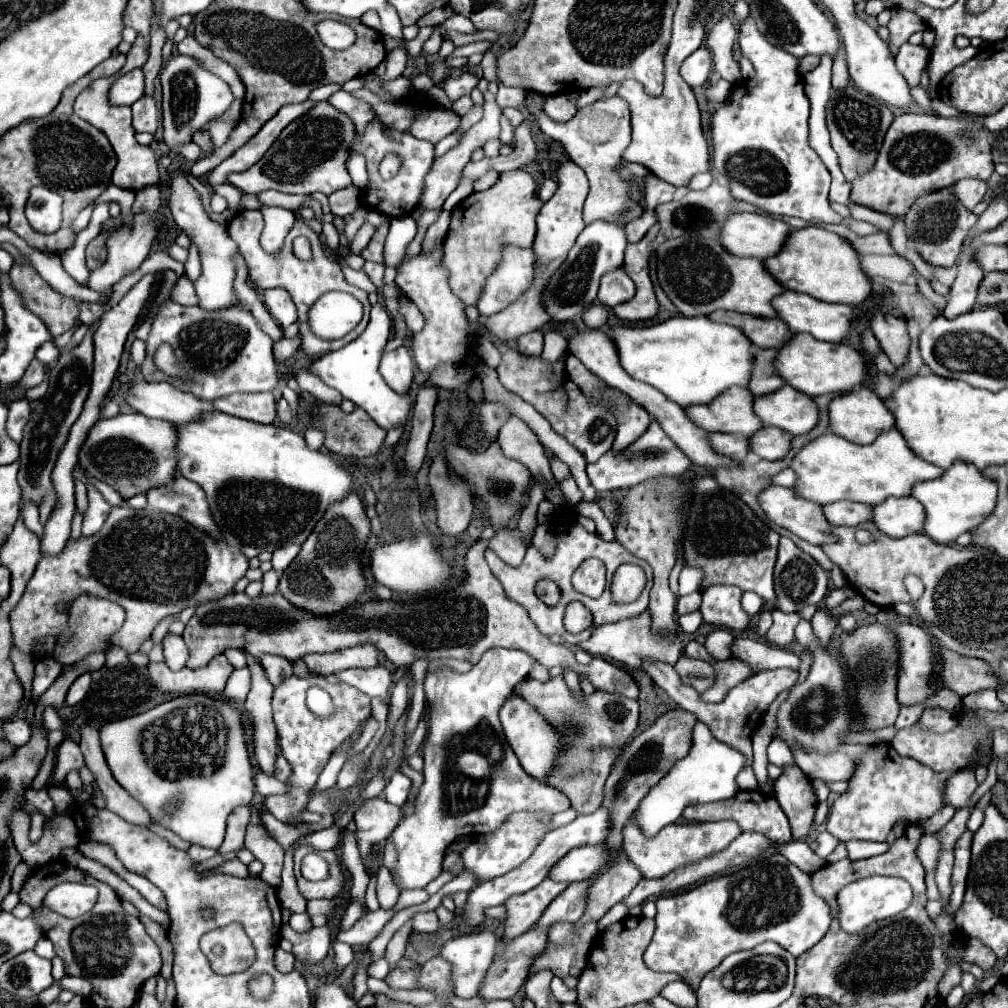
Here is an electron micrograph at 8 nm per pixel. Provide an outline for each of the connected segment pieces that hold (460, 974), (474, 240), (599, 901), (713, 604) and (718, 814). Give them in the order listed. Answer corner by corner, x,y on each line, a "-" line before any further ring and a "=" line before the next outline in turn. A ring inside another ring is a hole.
478,928
472,934
448,940
440,952
440,958
452,964
450,984
458,998
474,998
484,982
486,970
494,958
498,940
486,928
=
524,170
502,172
492,188
484,192
472,192
452,210
450,230
442,248
442,266
450,274
452,292
466,306
478,302
484,280
500,262
504,244
520,248
532,246
536,236
536,214
542,208
542,202
536,196
536,188
536,182
=
622,860
614,868
608,868
604,874
600,874
586,890
586,910
584,916
574,922
574,928
582,928
588,922
598,922
604,918
604,914
620,900
624,900
634,886
640,882
642,874
640,870
630,862
=
710,586
702,592
700,612
704,622
742,632
750,628
750,616
740,606
742,590
736,586
=
758,790
754,792
738,792
732,800
724,800
724,802
712,802
712,804
696,804
696,806
688,806
686,814
682,816
688,822
714,822
714,820
734,820
744,832
752,830
752,832
760,832
764,836
768,836
770,840
778,842
778,844
786,844
792,840
792,832
790,832
790,824
786,814
782,812
780,804
776,802
776,798
772,796
764,796

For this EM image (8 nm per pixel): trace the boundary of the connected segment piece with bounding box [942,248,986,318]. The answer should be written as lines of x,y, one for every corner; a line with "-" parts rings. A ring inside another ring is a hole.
968,248
968,250
964,250
964,254
960,258
958,276
950,290
952,296
942,312
946,318
956,318
964,312
970,312
976,304
976,288
980,286
980,280
984,278
986,272
976,264
974,252
976,252
974,248

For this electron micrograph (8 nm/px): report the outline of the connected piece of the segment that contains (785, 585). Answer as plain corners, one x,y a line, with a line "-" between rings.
780,538
778,546
778,562
774,568
774,592
776,592
776,608
784,614
798,612
808,604
820,604
828,592
828,574
822,566
806,552
802,552
790,538

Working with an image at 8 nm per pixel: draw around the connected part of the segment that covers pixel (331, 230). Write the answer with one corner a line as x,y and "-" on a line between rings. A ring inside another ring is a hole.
322,222
322,233
326,237
328,246
337,249
340,243
340,234
332,223

